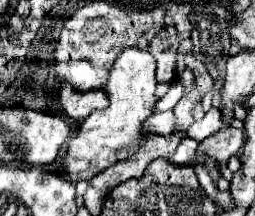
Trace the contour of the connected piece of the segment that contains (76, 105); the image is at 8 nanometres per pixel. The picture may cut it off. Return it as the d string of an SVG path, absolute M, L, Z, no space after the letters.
M63 88L59 92L59 98L63 102L63 108L69 118L75 122L83 122L93 110L105 110L109 106L109 98L105 90L89 90L89 92L75 92L69 88Z

